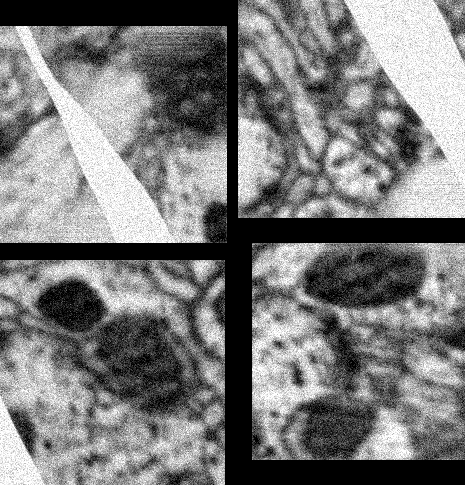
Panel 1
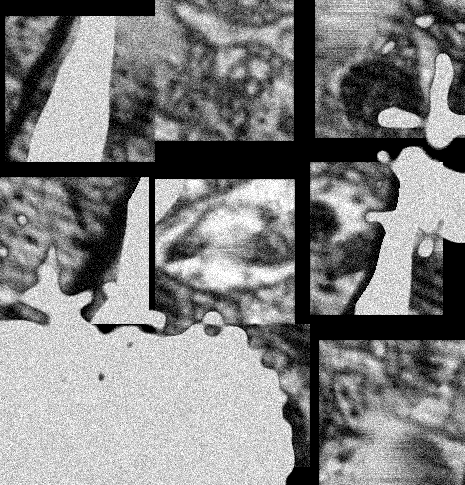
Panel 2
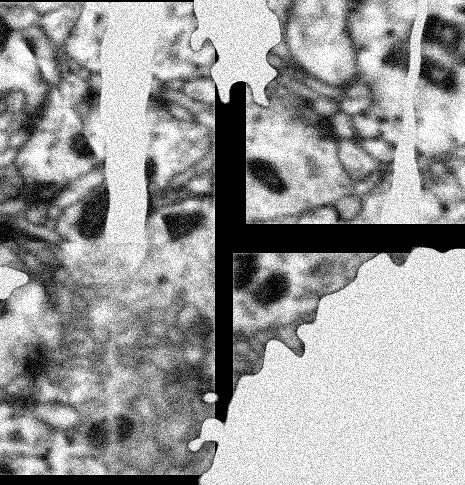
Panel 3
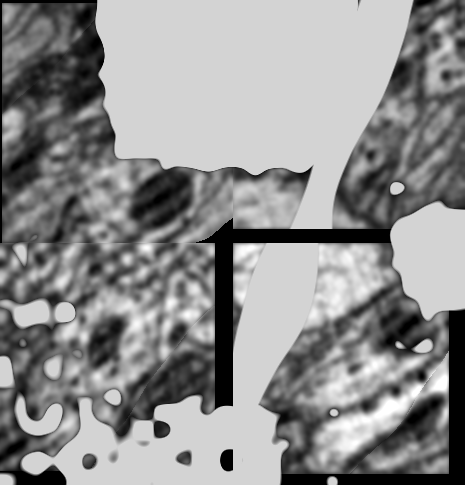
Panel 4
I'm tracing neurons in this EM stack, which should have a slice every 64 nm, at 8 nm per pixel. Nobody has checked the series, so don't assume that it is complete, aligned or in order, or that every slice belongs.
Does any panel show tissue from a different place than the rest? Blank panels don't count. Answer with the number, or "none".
3

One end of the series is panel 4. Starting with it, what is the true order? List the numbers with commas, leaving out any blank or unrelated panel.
4, 2, 1

